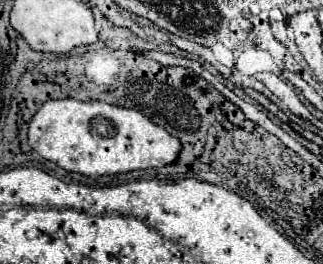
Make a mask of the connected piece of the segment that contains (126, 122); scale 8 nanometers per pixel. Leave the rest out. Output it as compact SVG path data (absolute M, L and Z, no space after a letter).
M53 99L43 103L29 121L29 145L41 157L53 161L65 171L87 177L165 167L171 165L183 149L179 137L155 125L137 109L125 109L103 101L77 99Z

